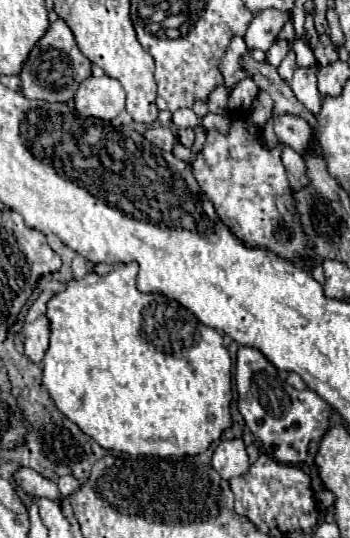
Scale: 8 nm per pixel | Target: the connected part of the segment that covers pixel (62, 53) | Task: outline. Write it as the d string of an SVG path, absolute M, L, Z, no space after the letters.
M58 19L48 27L44 37L34 45L34 49L28 53L22 71L18 73L20 77L20 93L28 99L44 99L44 101L70 101L78 89L78 85L92 75L88 57L82 55L78 49L74 35L70 27Z

